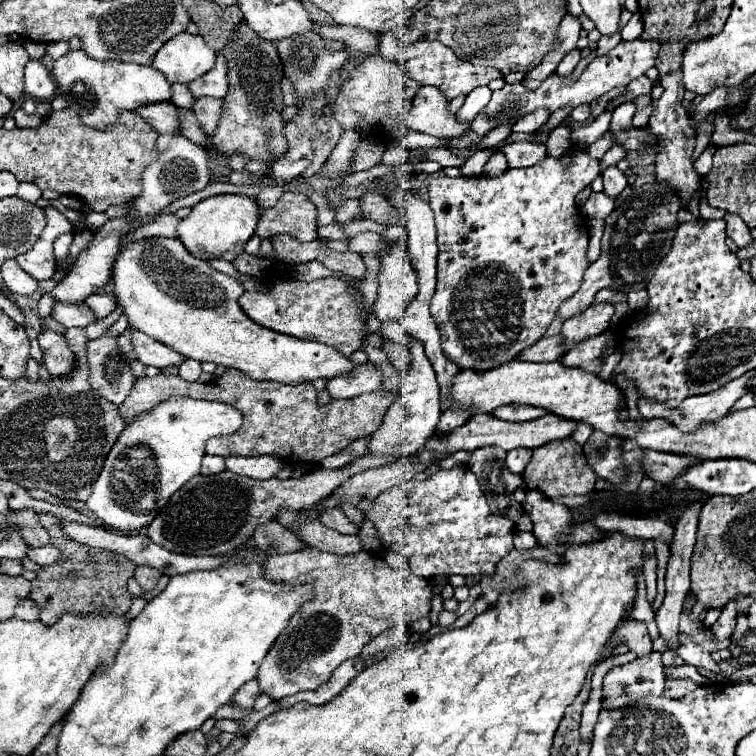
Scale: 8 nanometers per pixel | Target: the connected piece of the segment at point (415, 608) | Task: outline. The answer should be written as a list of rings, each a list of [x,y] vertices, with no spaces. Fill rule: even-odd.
[[[305,548],[293,554],[271,556],[263,564],[263,576],[277,584],[309,584],[313,588],[313,598],[291,616],[285,632],[277,636],[259,668],[259,688],[271,700],[319,688],[341,662],[357,658],[369,640],[393,626],[409,626],[431,612],[429,582],[411,570],[399,572],[391,568],[381,556],[371,552],[335,556],[317,548]]]

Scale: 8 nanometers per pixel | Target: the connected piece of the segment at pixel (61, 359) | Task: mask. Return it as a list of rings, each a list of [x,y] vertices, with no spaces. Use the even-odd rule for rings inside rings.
[[[45,330],[39,334],[39,346],[43,348],[45,368],[53,378],[69,378],[75,370],[75,354],[71,352],[67,340],[53,330]]]

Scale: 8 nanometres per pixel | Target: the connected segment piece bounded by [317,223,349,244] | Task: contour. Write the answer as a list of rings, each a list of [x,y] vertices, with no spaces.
[[[335,223],[319,228],[317,233],[319,238],[341,240],[346,244],[349,242],[349,238],[344,234],[340,226]]]

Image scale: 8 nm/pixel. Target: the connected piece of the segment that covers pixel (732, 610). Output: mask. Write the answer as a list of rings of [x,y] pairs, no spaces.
[[[735,600],[729,602],[729,606],[723,608],[719,620],[711,626],[711,634],[713,634],[713,642],[721,642],[721,640],[727,640],[733,630],[735,630],[735,624],[737,624],[737,606],[735,606]]]

